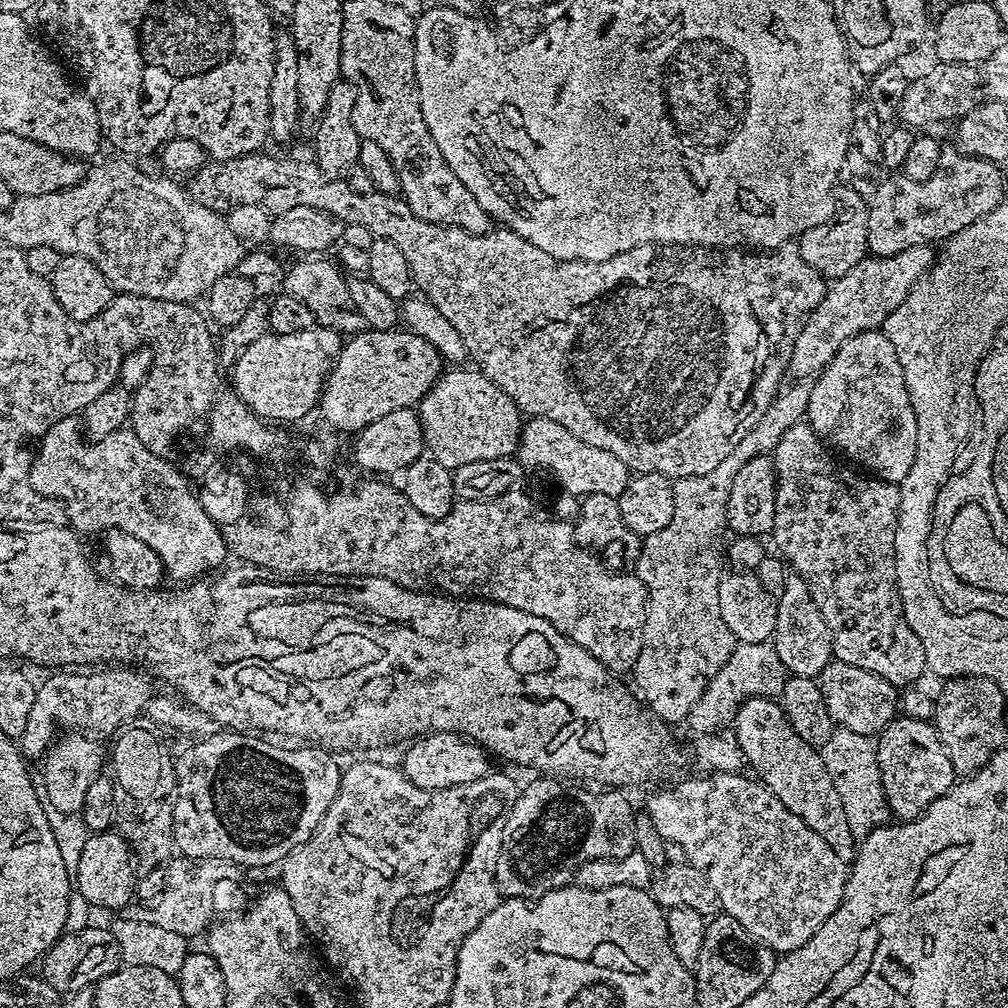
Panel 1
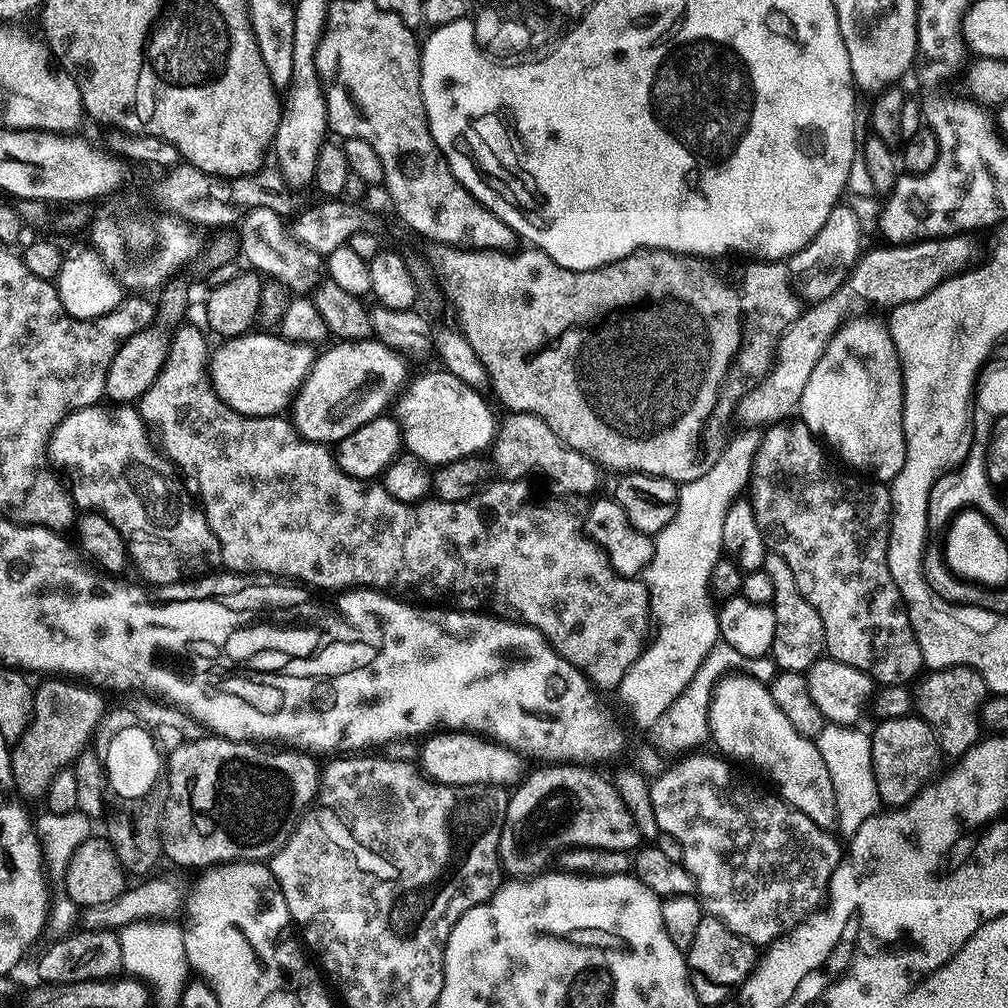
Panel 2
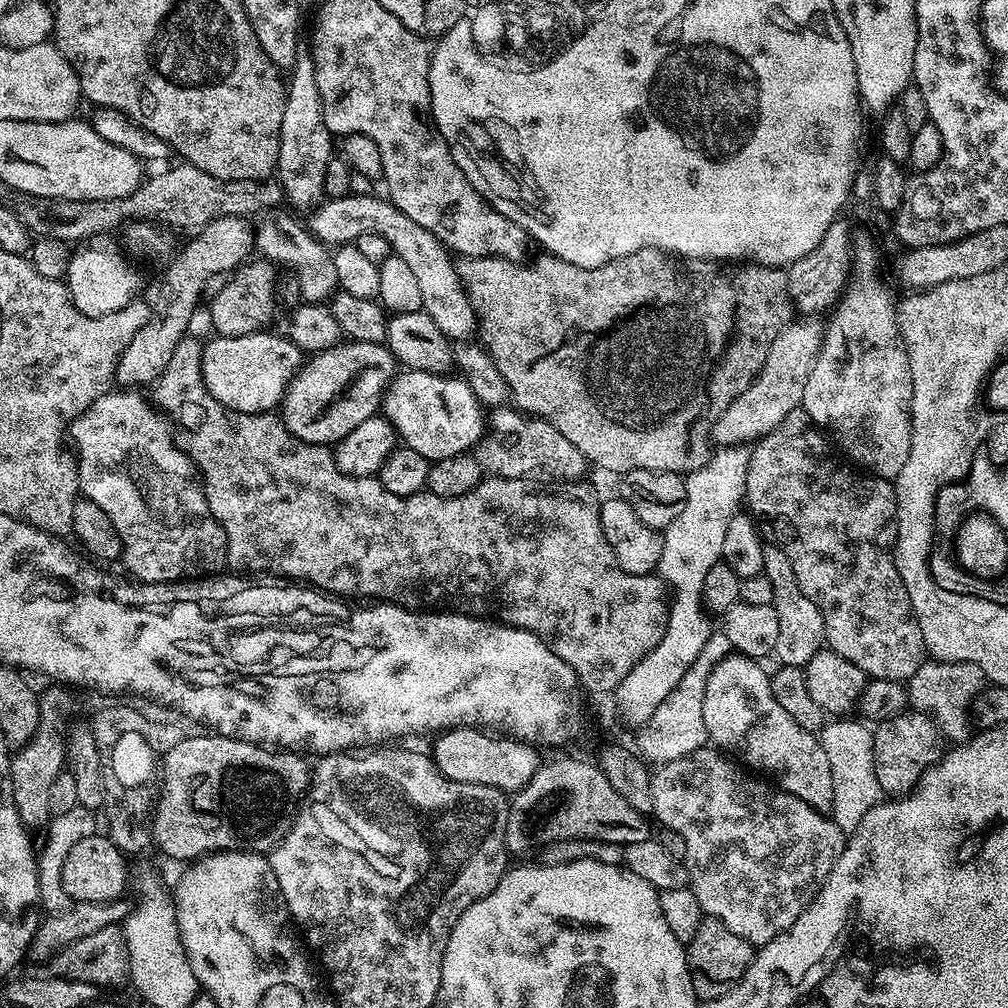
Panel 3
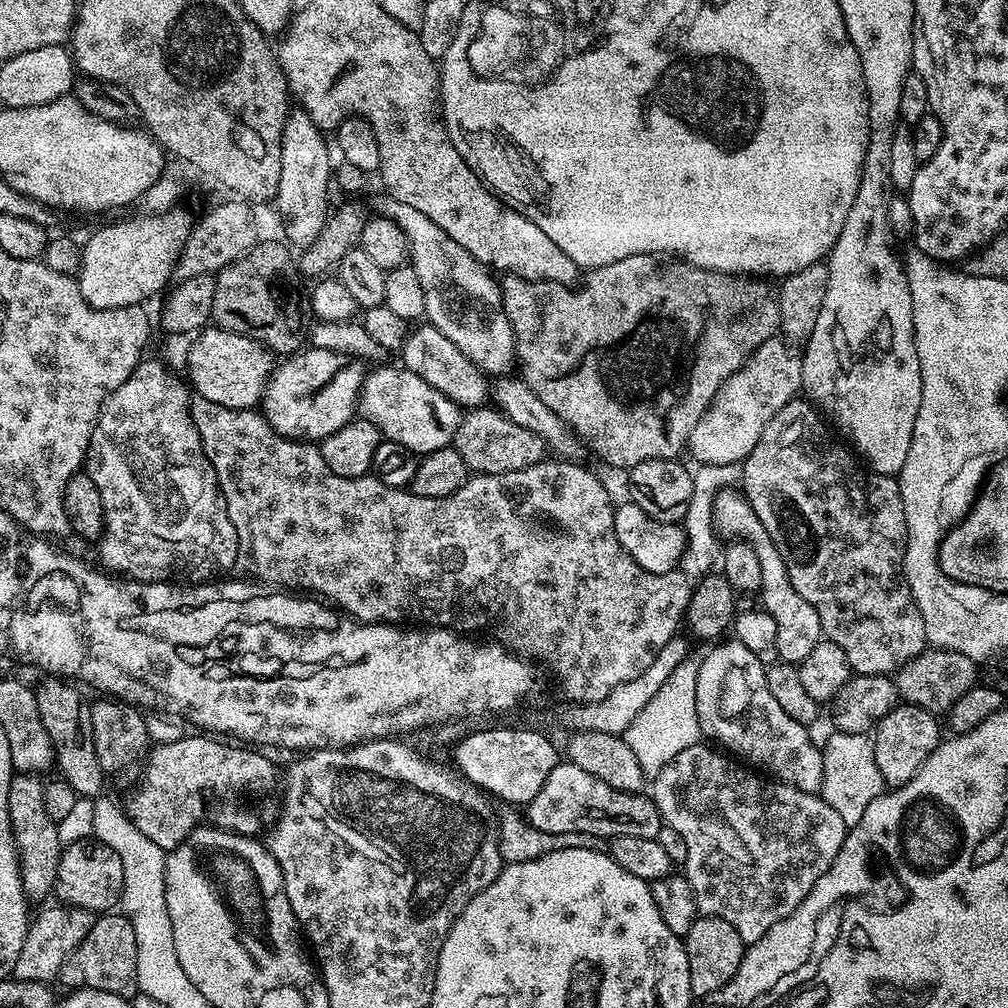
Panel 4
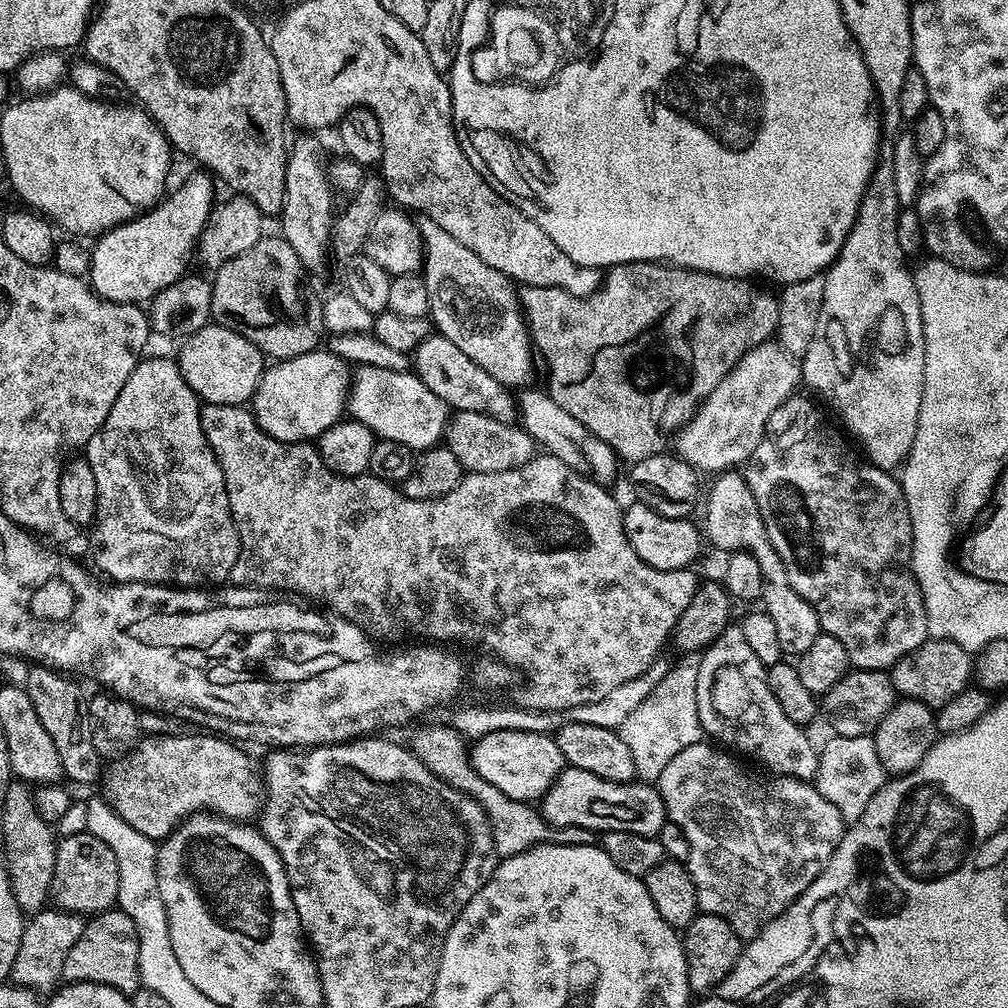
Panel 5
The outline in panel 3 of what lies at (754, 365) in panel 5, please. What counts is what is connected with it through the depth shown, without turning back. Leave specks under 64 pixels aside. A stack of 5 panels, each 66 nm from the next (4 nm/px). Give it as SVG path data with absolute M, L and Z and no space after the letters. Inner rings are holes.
M796 318L783 328L778 338L774 338L762 370L713 424L711 439L717 445L755 442L803 405L806 378L810 378L810 370L820 353L824 330L825 325L816 318Z

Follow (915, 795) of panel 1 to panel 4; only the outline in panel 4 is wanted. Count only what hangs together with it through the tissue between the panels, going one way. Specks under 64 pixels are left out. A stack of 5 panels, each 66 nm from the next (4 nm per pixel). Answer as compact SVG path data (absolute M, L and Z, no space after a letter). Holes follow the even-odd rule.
M899 703L894 710L890 710L890 714L886 714L886 718L882 718L882 722L878 722L874 729L874 762L878 762L878 771L882 773L885 785L889 789L901 788L906 782L910 782L910 778L914 778L914 774L922 766L922 762L926 762L926 758L930 758L930 754L939 744L942 743L942 735L940 736L940 728L942 732L942 724L940 724L933 713L922 710L913 704Z

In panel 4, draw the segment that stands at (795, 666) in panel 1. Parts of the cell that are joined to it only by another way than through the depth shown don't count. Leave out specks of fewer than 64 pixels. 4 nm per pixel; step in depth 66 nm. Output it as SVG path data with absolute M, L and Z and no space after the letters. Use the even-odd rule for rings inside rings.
M739 487L724 488L717 493L713 502L712 524L717 537L728 542L743 542L750 546L750 550L754 550L762 569L759 603L763 611L768 612L770 618L774 618L778 630L777 657L783 663L798 666L804 661L806 654L810 654L810 650L818 646L822 638L818 610L814 610L814 606L810 606L810 602L806 602L806 598L802 598L802 594L794 590L794 582L790 582L790 574L786 570L786 562L782 562L782 554L778 554L778 546L774 546L770 534L766 534L766 526L758 522L758 514L754 514L754 506L750 506L750 502Z

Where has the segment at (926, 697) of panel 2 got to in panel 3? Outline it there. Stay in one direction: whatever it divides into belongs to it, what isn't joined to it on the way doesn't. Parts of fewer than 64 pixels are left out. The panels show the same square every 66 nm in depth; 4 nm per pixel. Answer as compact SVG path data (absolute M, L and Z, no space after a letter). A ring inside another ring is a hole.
M925 659L922 666L906 681L908 703L915 711L936 724L941 737L953 745L963 744L973 735L974 725L971 718L972 703L981 690L986 687L986 677L974 662L957 660Z

